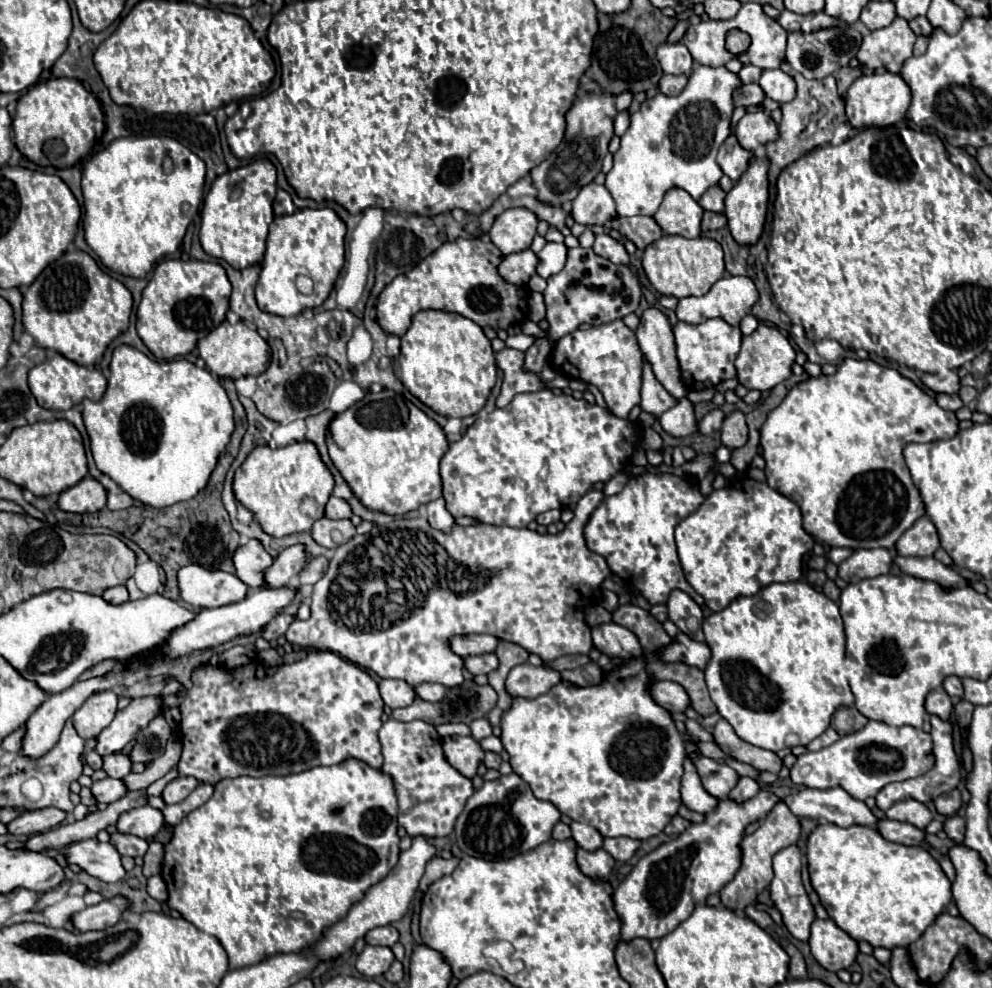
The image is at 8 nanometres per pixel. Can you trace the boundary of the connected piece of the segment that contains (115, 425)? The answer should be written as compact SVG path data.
M121 344L115 348L113 352L113 360L111 360L111 384L107 386L107 392L101 400L93 402L93 400L85 400L83 402L83 420L85 420L85 428L87 428L87 434L91 438L91 452L93 452L93 460L97 464L97 468L107 474L109 478L113 478L131 498L143 502L143 504L149 504L153 508L167 508L171 504L177 504L181 500L189 500L189 498L195 498L199 494L199 490L203 490L207 486L207 480L211 476L211 472L215 470L217 466L217 460L221 456L221 452L225 450L225 446L229 444L229 438L233 434L233 428L235 428L235 422L233 422L233 406L227 398L227 392L225 388L219 384L219 380L205 368L197 368L195 364L191 364L188 360L151 360L149 356L145 356L143 352L139 352L137 348L133 346L127 346L127 344Z

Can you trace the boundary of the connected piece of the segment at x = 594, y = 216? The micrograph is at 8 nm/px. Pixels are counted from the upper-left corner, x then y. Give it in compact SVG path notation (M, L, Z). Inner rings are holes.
M587 184L581 188L579 196L573 200L573 210L571 210L575 222L593 226L593 224L607 224L617 216L615 212L615 202L605 186L599 184Z

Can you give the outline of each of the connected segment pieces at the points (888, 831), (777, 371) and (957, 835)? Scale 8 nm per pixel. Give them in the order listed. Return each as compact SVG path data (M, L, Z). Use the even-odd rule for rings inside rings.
M883 818L883 820L879 820L877 830L883 838L903 844L903 846L923 846L923 842L925 842L925 830L913 828L911 824L905 824L905 822Z
M759 324L757 330L749 336L743 336L743 344L741 344L741 352L735 360L735 368L737 368L737 380L747 386L749 390L771 390L775 388L779 382L787 380L791 376L791 366L795 362L795 350L791 348L789 340L775 328L775 326L765 326Z
M951 816L947 818L947 822L943 824L947 836L955 842L955 844L963 844L965 838L965 820L961 816Z

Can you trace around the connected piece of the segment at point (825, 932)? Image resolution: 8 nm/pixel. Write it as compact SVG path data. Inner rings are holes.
M831 918L815 920L811 924L809 946L813 958L829 972L849 968L859 952L857 942L847 932L843 932Z

